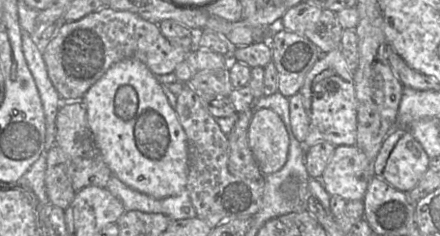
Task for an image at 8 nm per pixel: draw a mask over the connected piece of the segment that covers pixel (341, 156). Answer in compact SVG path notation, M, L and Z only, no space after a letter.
M338 146L320 177L330 196L362 201L372 178L373 161L356 146Z

